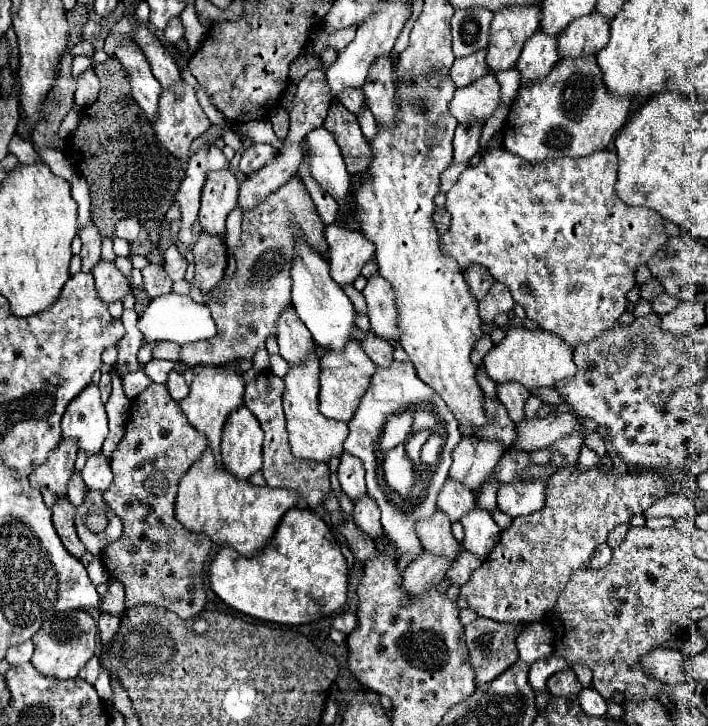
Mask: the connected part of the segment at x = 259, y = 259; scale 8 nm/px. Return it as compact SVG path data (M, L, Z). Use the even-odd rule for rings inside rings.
M293 176L285 186L275 190L261 206L243 214L243 244L235 250L237 270L231 284L225 286L227 296L221 302L207 300L213 320L217 324L217 334L209 340L185 344L181 350L181 362L187 366L195 364L223 364L229 360L251 360L253 354L265 348L265 340L275 336L275 324L279 316L291 306L291 266L295 260L297 234L317 250L325 254L329 244L323 236L323 222L317 214L315 202L311 200L301 178Z

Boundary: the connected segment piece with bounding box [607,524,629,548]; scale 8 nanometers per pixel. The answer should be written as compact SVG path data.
M621 524L621 526L617 526L617 528L615 528L615 530L609 534L609 538L607 538L607 544L609 544L611 548L619 546L619 544L623 542L623 538L625 538L627 530L629 530L629 524Z

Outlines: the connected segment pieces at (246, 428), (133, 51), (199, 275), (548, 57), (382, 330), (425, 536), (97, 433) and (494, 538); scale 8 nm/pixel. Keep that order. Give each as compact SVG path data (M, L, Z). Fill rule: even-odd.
M243 406L237 408L237 412L229 416L223 428L221 440L223 468L239 480L249 480L249 476L261 470L263 464L261 444L263 432L261 426L257 424L257 418Z
M135 44L133 48L121 48L121 52L117 52L117 58L121 60L121 64L125 64L129 72L129 82L131 82L135 102L141 106L141 110L151 122L157 120L157 104L159 104L159 94L163 88L151 76L149 62L143 56L141 48L137 48Z
M199 236L193 246L195 254L195 278L193 284L205 294L217 286L227 268L227 248L217 236Z
M535 32L523 46L517 60L517 70L521 74L521 84L539 82L557 64L557 36Z
M373 274L367 280L363 296L367 300L367 308L369 308L367 314L371 318L373 332L383 336L385 340L389 340L389 338L399 340L397 308L393 308L391 284L381 274Z
M435 512L431 520L417 522L417 536L423 548L431 554L455 560L461 552L459 542L451 534L451 522L447 516L441 516L441 512Z
M89 384L65 410L61 420L63 438L73 438L77 448L87 456L97 454L107 436L107 414L99 396L99 388Z
M475 508L473 512L469 512L469 516L465 516L465 520L461 520L461 524L465 530L465 538L461 542L465 550L473 552L479 558L487 558L497 546L501 534L491 514L481 508Z

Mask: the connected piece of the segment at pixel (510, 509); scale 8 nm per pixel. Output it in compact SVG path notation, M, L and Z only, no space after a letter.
M537 476L517 484L503 484L497 494L497 506L509 516L527 516L543 508L545 482L549 476Z

